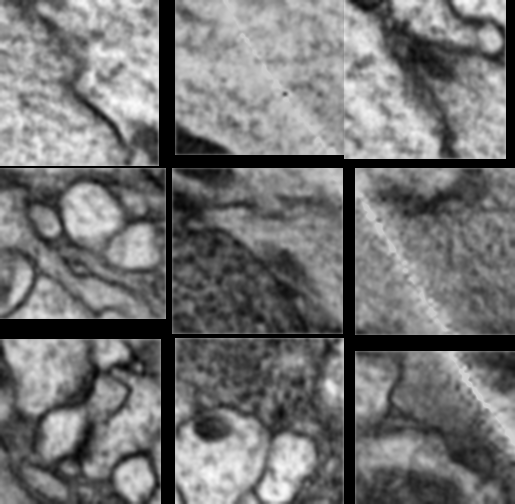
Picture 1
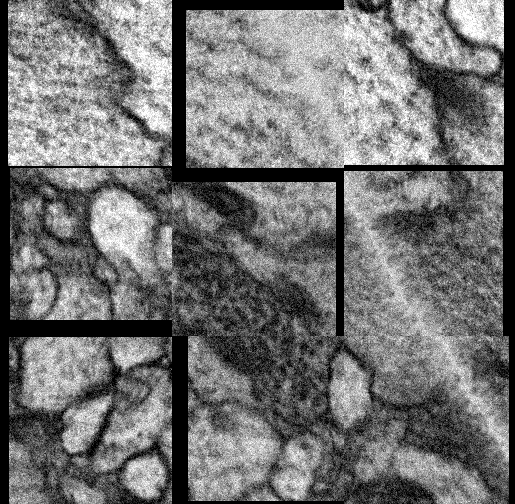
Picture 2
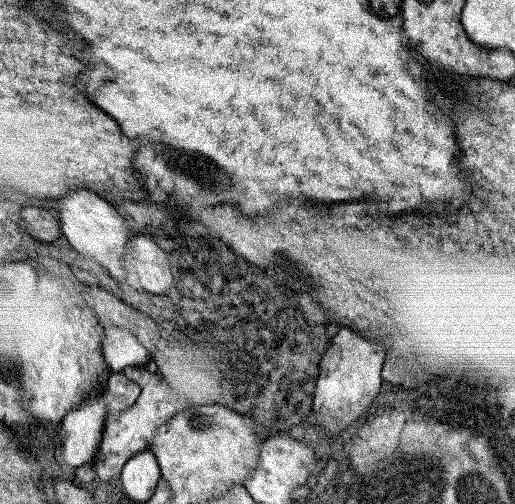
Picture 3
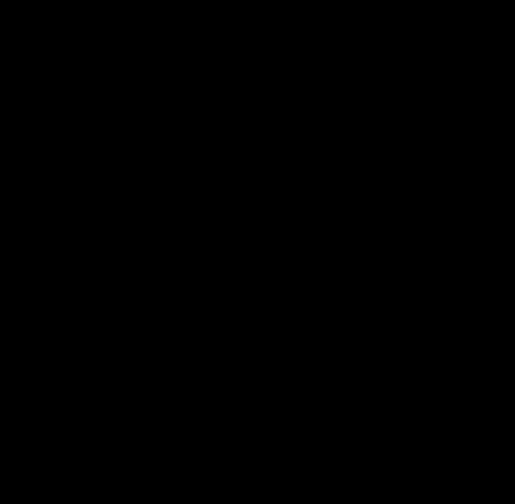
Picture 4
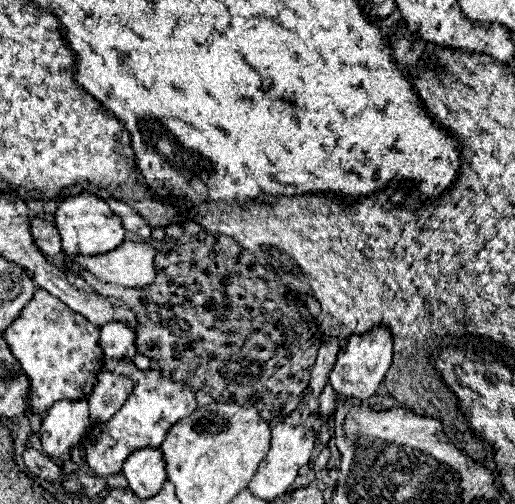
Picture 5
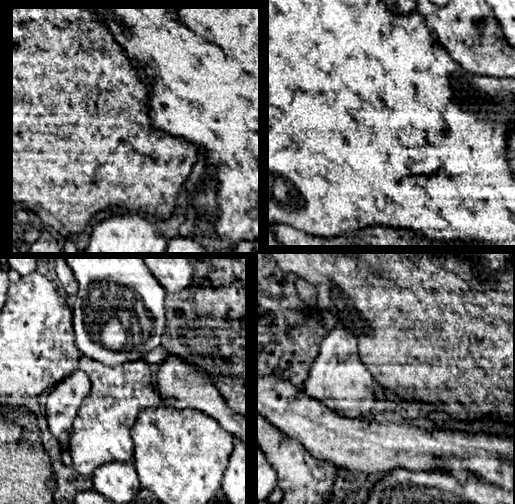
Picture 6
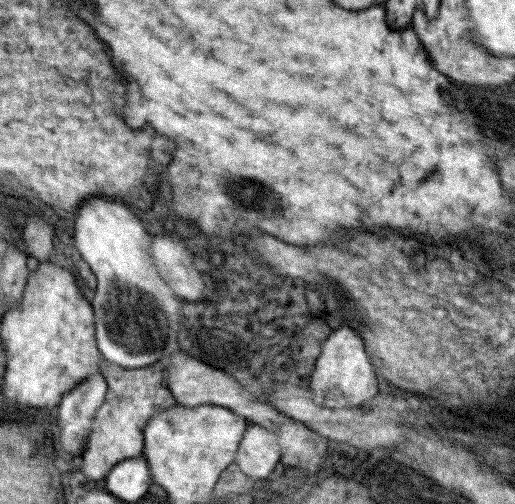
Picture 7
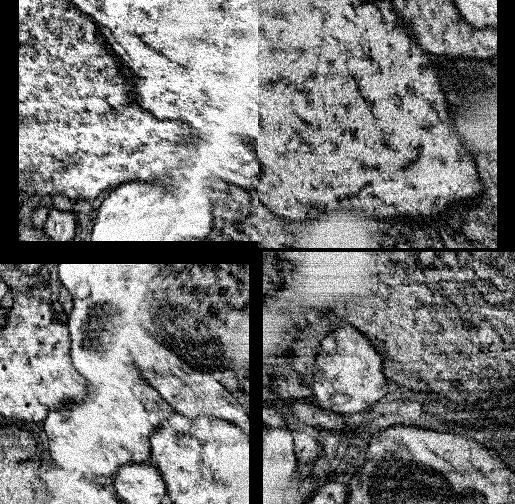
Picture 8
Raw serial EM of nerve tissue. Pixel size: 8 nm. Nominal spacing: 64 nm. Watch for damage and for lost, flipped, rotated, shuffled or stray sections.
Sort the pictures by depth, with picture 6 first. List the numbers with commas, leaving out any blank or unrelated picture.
6, 7, 8, 2, 3, 1, 5

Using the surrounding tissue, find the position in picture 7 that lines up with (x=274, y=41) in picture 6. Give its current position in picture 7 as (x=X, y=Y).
(x=279, y=60)

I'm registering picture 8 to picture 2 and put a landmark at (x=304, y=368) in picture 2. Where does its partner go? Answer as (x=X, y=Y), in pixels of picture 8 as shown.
(x=285, y=353)

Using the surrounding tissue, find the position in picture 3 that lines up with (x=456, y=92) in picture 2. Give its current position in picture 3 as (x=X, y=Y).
(x=473, y=99)

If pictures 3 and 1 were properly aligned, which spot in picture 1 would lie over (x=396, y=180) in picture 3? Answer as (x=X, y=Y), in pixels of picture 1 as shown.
(x=413, y=176)

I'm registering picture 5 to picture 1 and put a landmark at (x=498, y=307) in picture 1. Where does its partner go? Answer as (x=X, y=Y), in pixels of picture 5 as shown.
(x=477, y=316)

